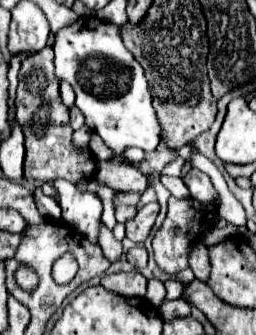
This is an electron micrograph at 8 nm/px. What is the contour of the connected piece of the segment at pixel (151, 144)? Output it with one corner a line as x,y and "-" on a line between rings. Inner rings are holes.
80,17
76,23
56,33
56,41
52,49
56,53
54,57
56,77
72,85
76,93
76,107
84,113
86,125
90,127
90,131
98,133
104,139
104,143
116,153
116,159
112,163
120,163
124,147
140,147
144,151
154,151
158,147
160,127
158,127
158,117
154,115
148,81
144,77
142,65
126,49
118,25
102,21
98,17

